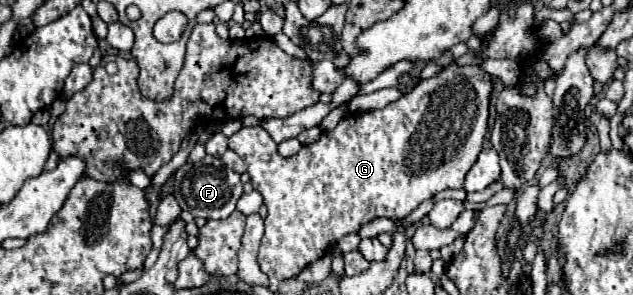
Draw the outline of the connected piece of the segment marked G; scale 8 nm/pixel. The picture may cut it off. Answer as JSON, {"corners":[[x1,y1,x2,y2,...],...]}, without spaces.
{"corners":[[449,64,435,78,419,82,409,94,387,104,381,110,371,110,355,116,345,116,335,130,325,132,317,142,303,146,295,156,283,158,275,142,261,126,241,128,229,138,229,148,237,152,249,166,253,188,263,196,267,206,265,234,259,246,259,268,277,278,295,278,305,266,319,260,329,244,337,238,357,232,363,222,375,218,405,218,423,200,445,188,461,188,465,174,477,160,487,134,491,78,479,66]]}

